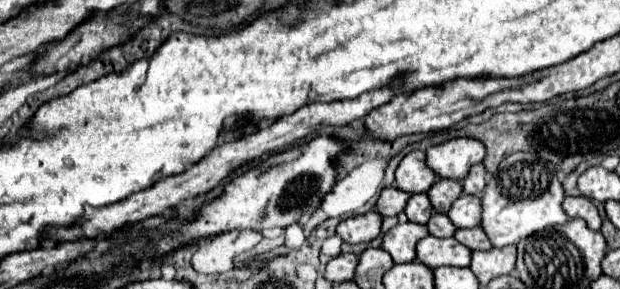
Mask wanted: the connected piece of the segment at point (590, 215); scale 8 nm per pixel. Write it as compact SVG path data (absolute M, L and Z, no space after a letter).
M565 197L563 211L567 213L569 219L581 217L587 223L587 227L593 231L599 231L599 227L601 227L601 217L599 217L595 205L585 197Z

